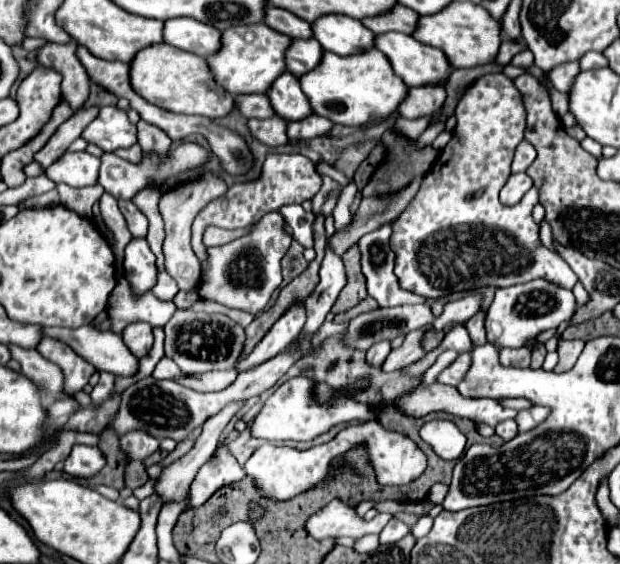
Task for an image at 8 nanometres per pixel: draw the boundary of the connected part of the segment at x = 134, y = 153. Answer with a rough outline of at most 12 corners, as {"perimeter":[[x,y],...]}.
{"perimeter":[[135,143],[129,149],[117,149],[115,155],[131,163],[141,163],[143,151]]}

